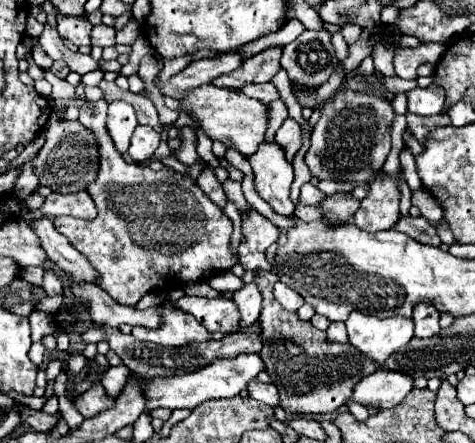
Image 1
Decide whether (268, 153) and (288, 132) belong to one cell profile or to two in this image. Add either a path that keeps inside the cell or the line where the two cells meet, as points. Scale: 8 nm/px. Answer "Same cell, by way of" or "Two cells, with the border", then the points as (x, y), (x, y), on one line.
Two cells, with the border (274, 142), (276, 143), (276, 146), (280, 147), (280, 150), (284, 151), (284, 158), (287, 158), (287, 161), (291, 162)

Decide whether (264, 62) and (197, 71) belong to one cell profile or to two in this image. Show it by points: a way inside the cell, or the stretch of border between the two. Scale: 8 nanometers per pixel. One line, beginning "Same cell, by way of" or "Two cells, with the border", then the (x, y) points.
Two cells, with the border (211, 84), (211, 81), (219, 77), (219, 75), (238, 69), (241, 63), (244, 63), (244, 60)

